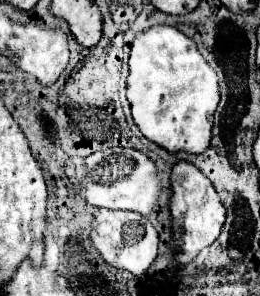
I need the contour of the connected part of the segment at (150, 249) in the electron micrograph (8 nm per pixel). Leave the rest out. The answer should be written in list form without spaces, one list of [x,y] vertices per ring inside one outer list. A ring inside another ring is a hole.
[[[102,208],[92,224],[92,244],[100,252],[102,260],[118,270],[126,270],[134,276],[144,274],[158,254],[158,232],[154,230],[152,222],[138,214],[138,212],[124,212],[124,210],[108,210]]]

